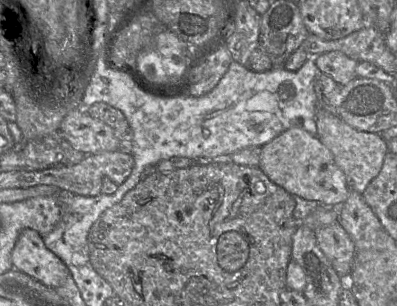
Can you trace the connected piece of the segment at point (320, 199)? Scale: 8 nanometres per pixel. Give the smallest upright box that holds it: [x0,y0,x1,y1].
[259,127,349,208]

